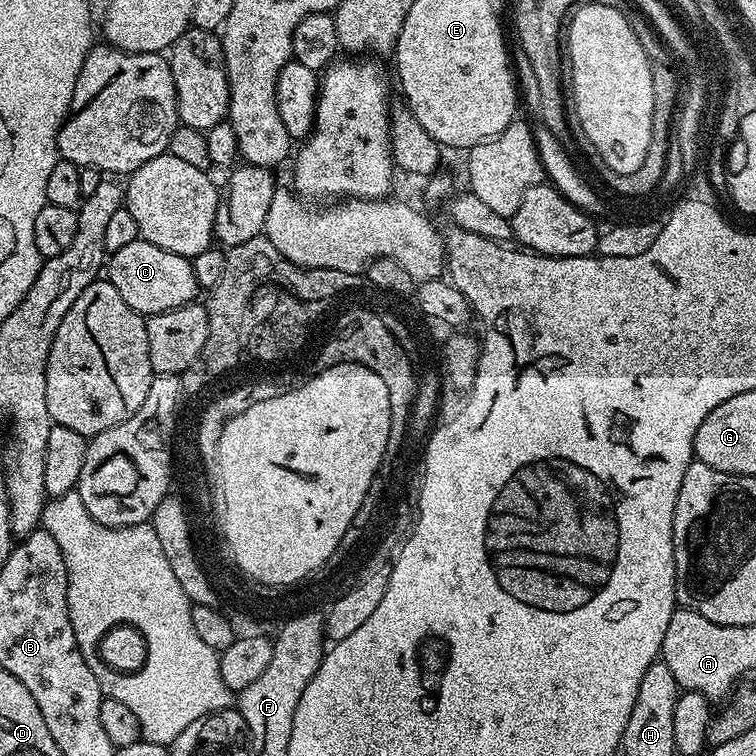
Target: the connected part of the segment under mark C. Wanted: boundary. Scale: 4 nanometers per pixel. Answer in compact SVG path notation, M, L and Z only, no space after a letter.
M139 239L111 253L106 264L106 279L122 294L123 301L131 310L147 318L175 309L172 302L176 302L176 280L190 280L190 269L192 261L189 257L170 254L170 250L162 250L162 246Z

